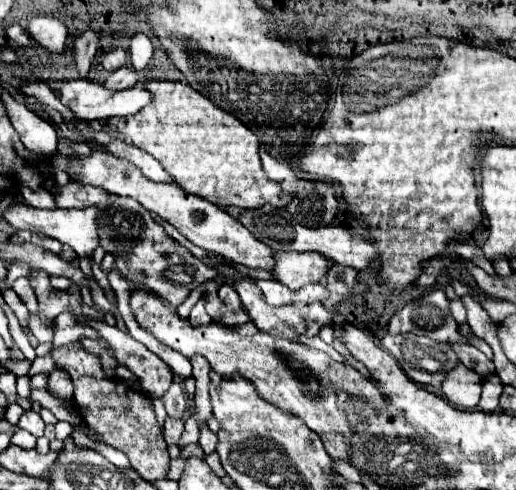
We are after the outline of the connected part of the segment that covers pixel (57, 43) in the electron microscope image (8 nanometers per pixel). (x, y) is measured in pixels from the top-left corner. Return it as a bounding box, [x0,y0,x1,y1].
[30,18,68,52]

